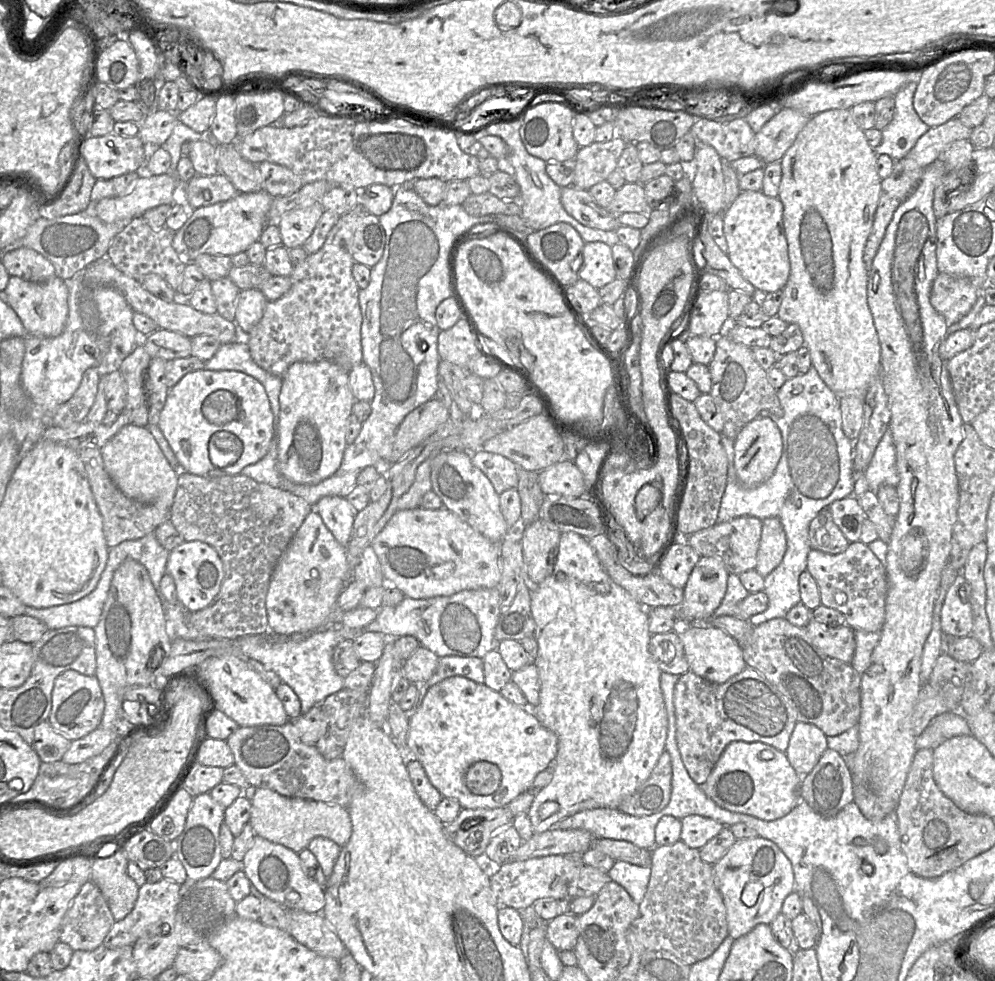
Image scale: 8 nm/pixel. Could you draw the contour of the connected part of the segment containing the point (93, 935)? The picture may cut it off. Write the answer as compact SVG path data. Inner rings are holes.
M92 881L82 884L71 901L59 926L59 942L68 944L73 951L92 951L103 944L115 920L101 891Z

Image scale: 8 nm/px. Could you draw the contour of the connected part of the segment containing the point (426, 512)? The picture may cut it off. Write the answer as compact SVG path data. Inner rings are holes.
M441 507L397 510L370 544L382 568L386 584L394 584L406 597L427 599L450 596L462 590L498 587L501 579L499 543L494 543L453 511Z

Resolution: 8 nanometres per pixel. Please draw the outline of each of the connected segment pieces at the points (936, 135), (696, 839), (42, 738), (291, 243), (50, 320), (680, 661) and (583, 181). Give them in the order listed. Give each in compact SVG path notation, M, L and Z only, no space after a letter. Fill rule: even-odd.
M954 117L942 125L930 127L923 134L906 157L915 160L925 168L936 159L952 142L970 138L972 129L965 126L958 117Z
M688 815L681 819L680 840L691 848L702 848L725 827L714 819L701 815Z
M43 721L34 729L33 749L41 762L52 763L61 761L71 746L71 740L56 731L48 721Z
M315 202L310 206L284 213L276 221L282 245L287 249L303 247L306 240L312 235L324 211L321 202Z
M57 275L44 282L31 282L18 276L10 276L4 290L4 299L14 310L28 335L53 338L59 336L68 317L68 282Z
M676 630L652 634L648 648L662 672L681 676L690 670L683 643Z
M620 135L606 142L594 141L588 146L579 147L575 160L573 185L588 190L593 185L607 179L617 169L618 160L627 144Z

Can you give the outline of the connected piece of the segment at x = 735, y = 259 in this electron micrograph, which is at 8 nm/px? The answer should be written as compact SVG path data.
M742 191L723 213L723 231L728 244L728 257L742 276L750 282L759 294L782 290L789 278L790 259L783 223L784 206L778 197L766 196L761 191Z

